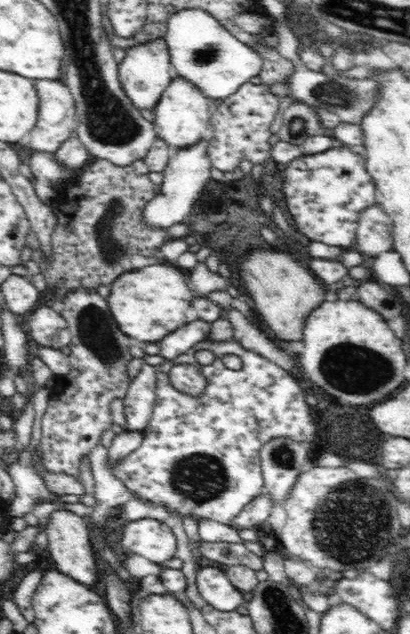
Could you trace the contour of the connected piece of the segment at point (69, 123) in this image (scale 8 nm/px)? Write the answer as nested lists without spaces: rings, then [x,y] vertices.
[[[35,80],[34,83],[39,106],[29,147],[33,152],[56,153],[78,126],[76,100],[60,80]]]

